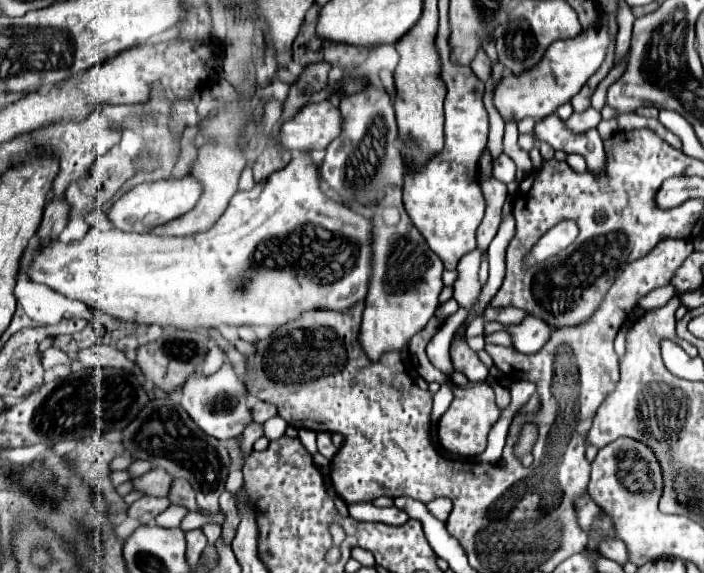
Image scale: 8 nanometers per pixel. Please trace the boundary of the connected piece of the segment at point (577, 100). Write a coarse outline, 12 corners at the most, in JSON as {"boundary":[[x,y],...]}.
{"boundary":[[613,53],[607,63],[591,75],[583,89],[571,99],[575,113],[589,109],[589,101],[597,83],[613,67]]}

